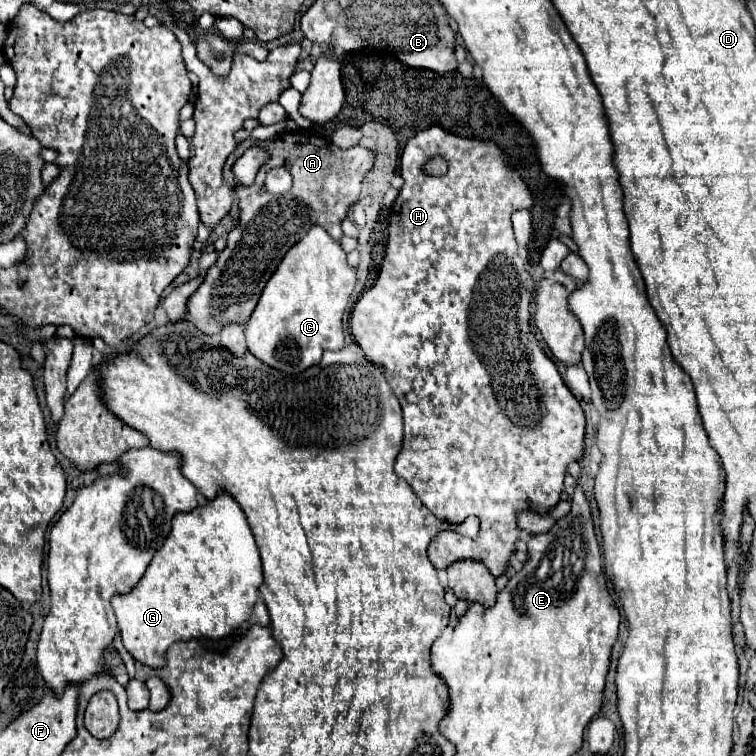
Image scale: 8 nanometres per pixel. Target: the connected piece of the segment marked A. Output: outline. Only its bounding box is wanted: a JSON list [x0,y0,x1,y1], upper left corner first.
[185,132,376,336]

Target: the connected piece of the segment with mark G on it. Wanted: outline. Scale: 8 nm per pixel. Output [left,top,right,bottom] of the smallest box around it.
[113,492,263,668]

